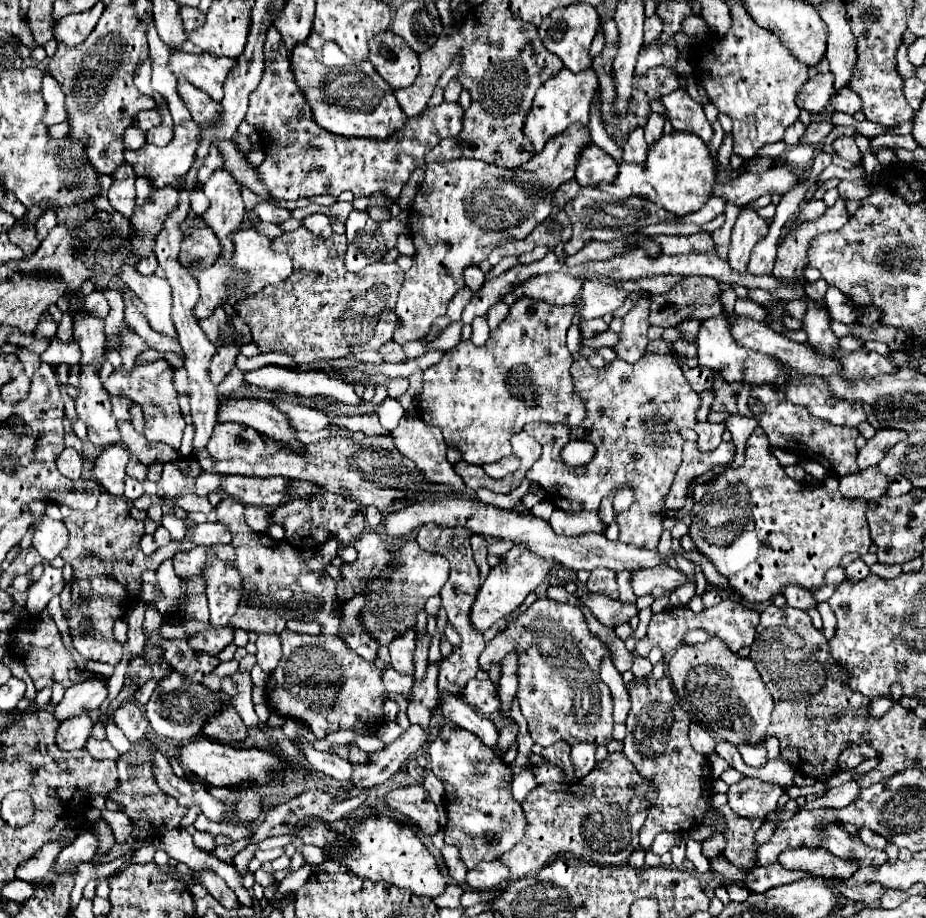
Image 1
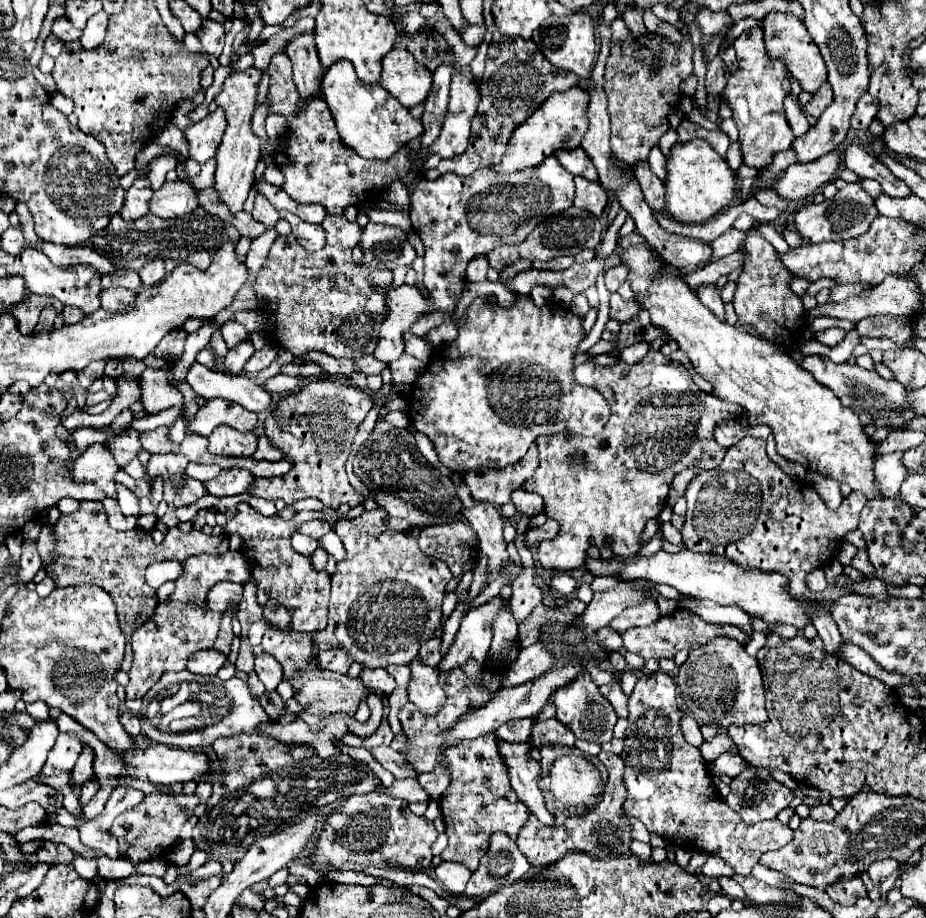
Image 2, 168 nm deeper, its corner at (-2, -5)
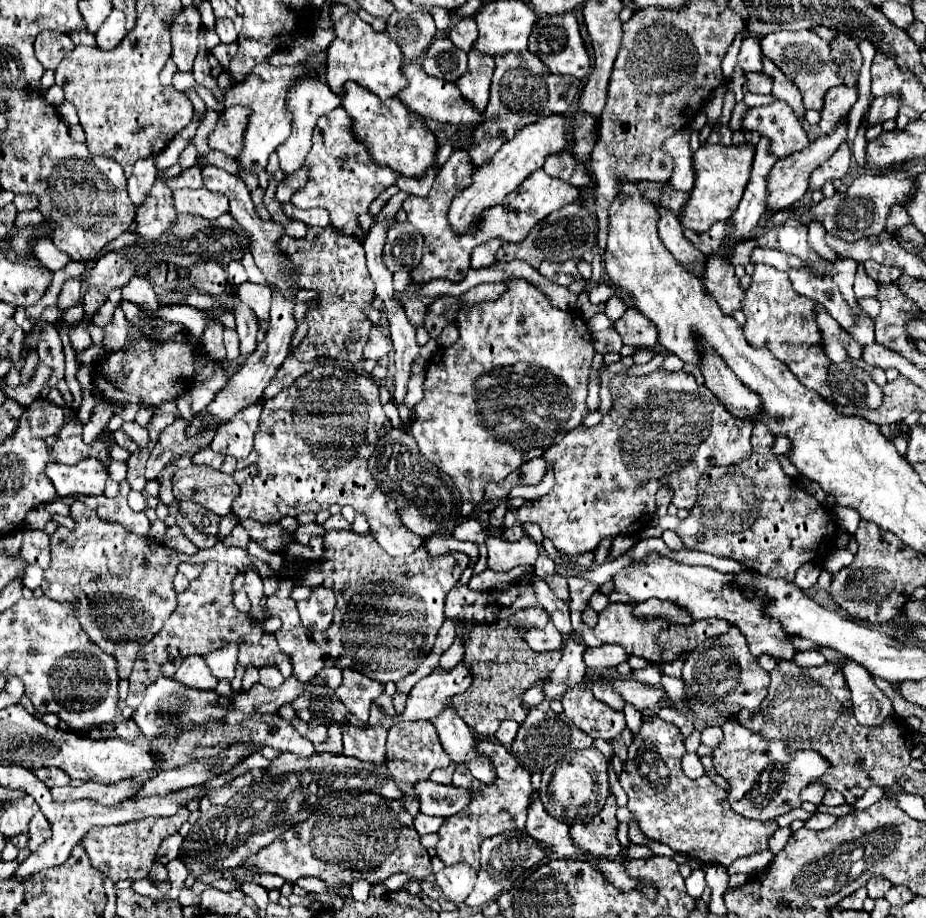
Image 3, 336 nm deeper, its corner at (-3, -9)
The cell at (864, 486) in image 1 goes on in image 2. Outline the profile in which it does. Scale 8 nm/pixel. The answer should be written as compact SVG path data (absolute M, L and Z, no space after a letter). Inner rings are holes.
M902 453L880 455L874 463L876 489L882 497L896 497L900 483L908 477L906 467L902 465Z

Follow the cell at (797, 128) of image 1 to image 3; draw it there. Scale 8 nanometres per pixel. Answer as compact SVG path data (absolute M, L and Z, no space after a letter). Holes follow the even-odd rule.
M763 55L763 67L761 67L759 73L771 77L771 81L773 81L773 97L787 101L789 107L795 111L795 115L801 119L803 113L805 113L805 107L803 107L799 89L793 83L789 83L789 79L765 55Z

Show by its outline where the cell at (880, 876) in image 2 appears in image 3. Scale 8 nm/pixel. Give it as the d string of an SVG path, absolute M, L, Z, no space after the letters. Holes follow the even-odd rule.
M871 877L865 887L867 887L871 899L879 899L879 897L883 897L893 885L891 885L891 881L887 881L885 877Z

